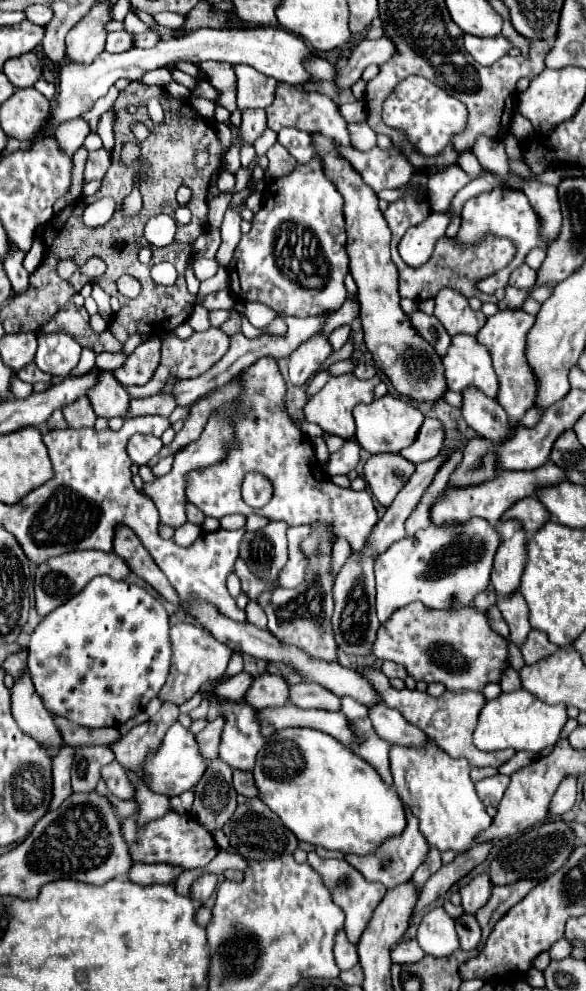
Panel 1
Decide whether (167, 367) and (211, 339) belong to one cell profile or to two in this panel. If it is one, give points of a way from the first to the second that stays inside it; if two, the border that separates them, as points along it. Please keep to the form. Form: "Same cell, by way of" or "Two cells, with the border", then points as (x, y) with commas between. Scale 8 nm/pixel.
Same cell, by way of (182, 356), (187, 348)

